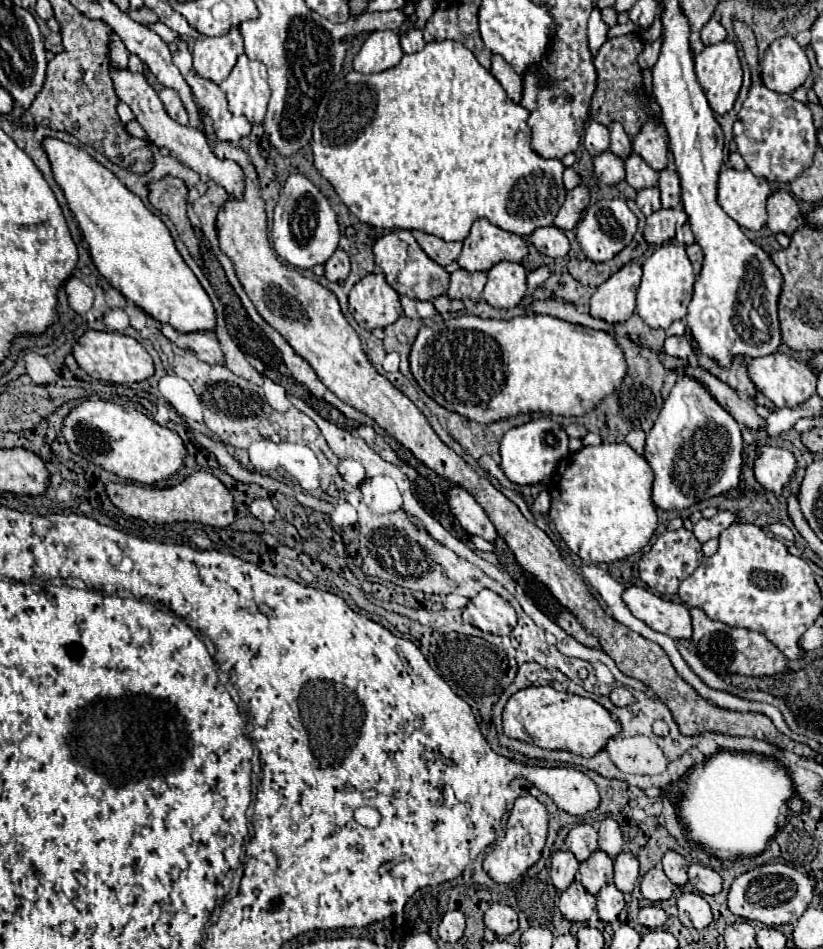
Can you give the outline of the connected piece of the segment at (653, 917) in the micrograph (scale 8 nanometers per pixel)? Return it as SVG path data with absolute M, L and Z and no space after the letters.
M649 905L649 907L643 907L639 911L639 923L643 927L647 927L647 929L663 927L665 921L667 921L667 915L665 915L665 911L659 905Z

